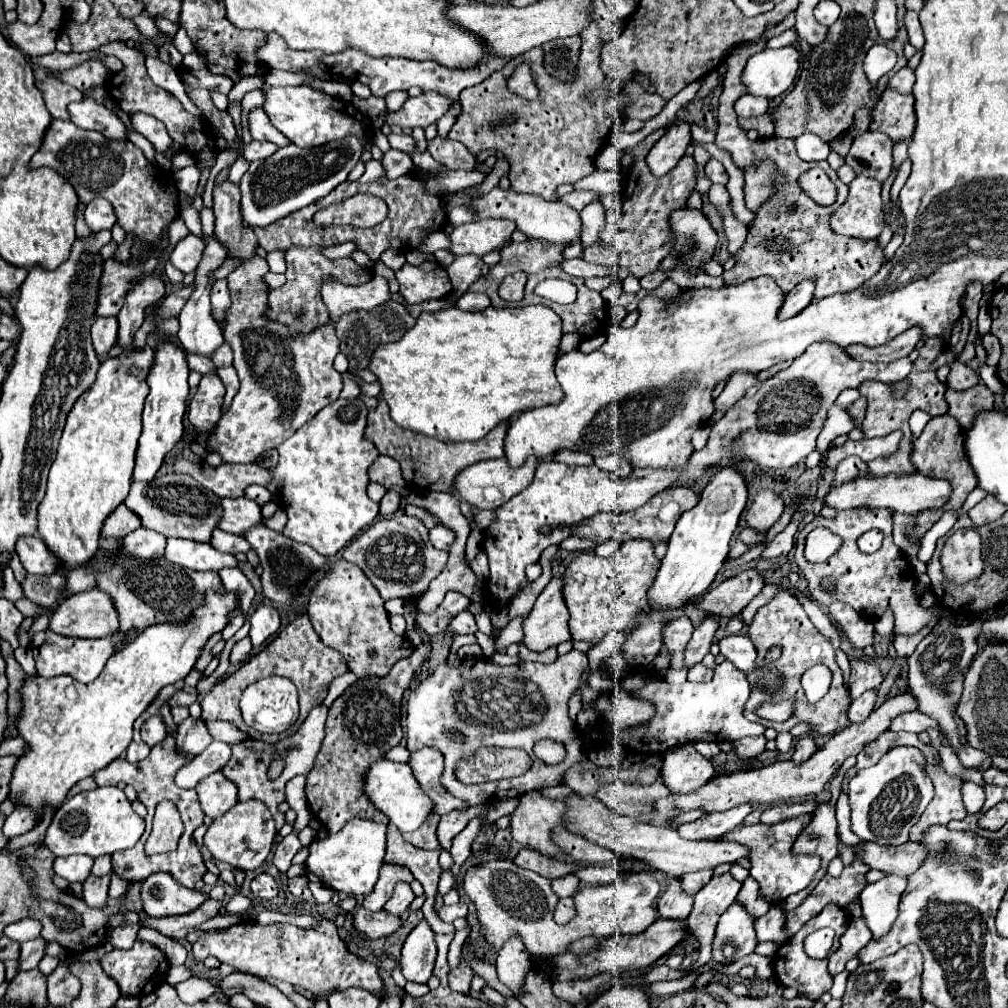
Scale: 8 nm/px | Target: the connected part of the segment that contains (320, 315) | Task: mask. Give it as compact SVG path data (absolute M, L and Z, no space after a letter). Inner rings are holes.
M292 247L286 251L286 283L280 289L270 291L268 297L268 319L278 319L278 323L286 323L294 335L306 335L328 323L328 309L320 297L320 283L324 277L334 277L346 285L362 285L372 279L370 271L364 271L352 259L336 259L330 261L320 253L320 247ZM324 275L324 277L322 277Z

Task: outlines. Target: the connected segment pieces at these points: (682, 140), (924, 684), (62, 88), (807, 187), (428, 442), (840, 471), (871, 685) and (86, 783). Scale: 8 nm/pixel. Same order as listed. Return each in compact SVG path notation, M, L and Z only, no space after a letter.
M676 119L668 129L666 135L652 147L646 157L646 163L654 175L666 175L676 163L684 157L686 147L690 145L690 125L684 119Z
M942 611L936 627L930 631L930 635L926 635L916 651L908 657L908 683L910 683L910 689L912 693L916 695L918 699L918 711L934 717L946 739L958 749L962 747L962 743L958 741L958 733L956 733L956 721L954 721L954 713L956 713L956 705L960 701L960 695L962 695L962 681L964 681L964 675L962 671L966 667L970 667L972 663L972 657L978 653L978 645L976 645L976 637L980 633L980 627L982 627L982 619L976 619L972 621L970 625L964 625L964 627L958 627L954 623L954 613L952 611Z
M46 77L42 81L36 81L36 87L44 95L44 103L54 119L64 119L64 121L70 119L70 115L66 111L68 103L80 101L84 97L76 87L66 85L54 77Z
M816 166L799 178L802 191L818 205L832 205L836 201L836 186L825 171Z
M378 397L378 407L368 411L368 425L366 425L366 439L370 439L380 455L388 455L400 463L402 477L408 479L408 483L416 489L428 489L428 491L454 491L454 477L458 471L466 469L472 463L486 461L486 459L500 459L504 455L504 435L506 435L508 423L500 423L494 427L486 437L474 443L444 443L438 439L430 439L428 435L422 435L418 431L402 429L398 427L390 415L386 403L382 403L382 397Z
M856 455L846 457L842 463L838 463L832 485L840 485L840 483L844 483L844 481L852 481L852 479L856 479L856 477L862 475L862 473L868 473L866 463L864 463L862 459L858 459Z
M852 659L850 665L852 665L852 675L850 675L850 697L852 699L860 697L864 691L878 689L880 683L884 681L884 675L880 673L880 669L866 659Z
M92 776L80 780L75 786L71 788L67 795L67 800L76 795L79 792L89 791L97 787L94 778Z

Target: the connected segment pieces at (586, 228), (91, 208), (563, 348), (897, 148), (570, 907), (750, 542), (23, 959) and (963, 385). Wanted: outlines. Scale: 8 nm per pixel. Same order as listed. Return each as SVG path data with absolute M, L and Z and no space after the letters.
M592 203L588 205L582 213L580 213L580 219L582 219L582 229L580 229L580 241L588 247L592 245L592 241L600 235L600 231L604 229L604 207L602 203Z
M98 197L92 203L86 205L84 209L84 221L92 231L102 231L102 229L112 229L116 223L114 207L110 207L110 201Z
M566 333L560 342L560 355L578 349L581 343L581 336L577 333Z
M898 143L898 145L894 145L894 177L896 177L896 173L898 173L898 169L900 169L900 165L906 161L906 157L908 157L908 153L906 153L906 145L904 143Z
M566 897L566 899L560 899L558 905L556 905L556 911L554 911L554 921L564 925L568 923L572 917L576 915L576 909L574 909L574 899L572 897Z
M744 527L744 529L740 531L740 535L738 535L738 541L742 541L742 543L748 545L748 547L754 547L754 545L766 541L766 533L758 533L758 531L754 531L752 527Z
M36 937L32 941L26 941L22 945L22 953L20 953L20 959L18 959L20 971L34 969L40 963L40 959L46 955L46 945L48 945L48 941L42 939L42 937Z
M954 361L950 365L950 375L948 375L948 387L956 389L956 391L963 391L977 385L979 383L979 376L974 370L959 361Z

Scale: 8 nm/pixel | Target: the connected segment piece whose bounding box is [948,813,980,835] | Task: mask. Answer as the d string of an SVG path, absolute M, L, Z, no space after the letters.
M980 813L976 815L966 815L962 821L950 821L948 827L954 829L954 831L972 831L972 833L978 833L980 835L980 829L976 829L978 825L978 819L980 819Z

